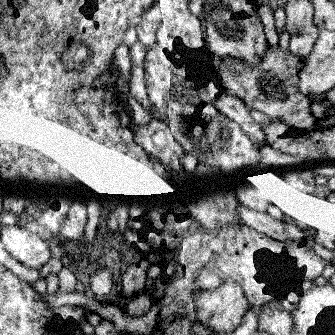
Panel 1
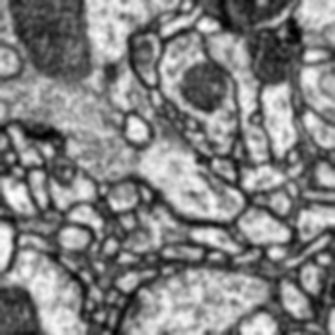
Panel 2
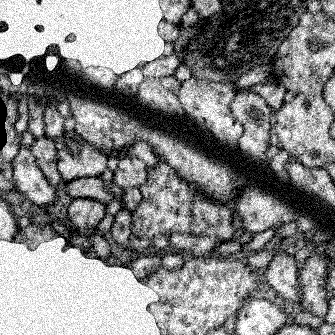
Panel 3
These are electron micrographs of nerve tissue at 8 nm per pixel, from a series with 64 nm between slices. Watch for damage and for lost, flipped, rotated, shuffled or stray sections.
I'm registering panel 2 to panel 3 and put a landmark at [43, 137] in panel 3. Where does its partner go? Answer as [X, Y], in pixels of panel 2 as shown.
[32, 163]

